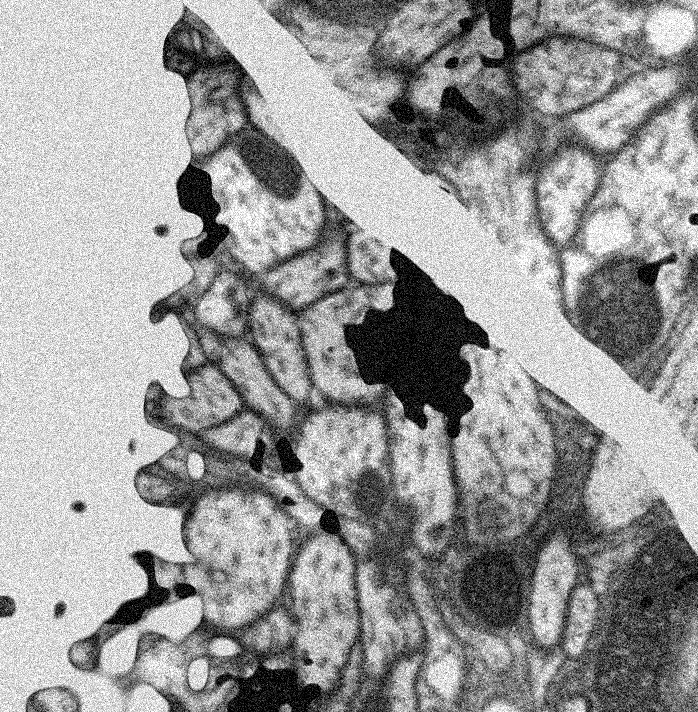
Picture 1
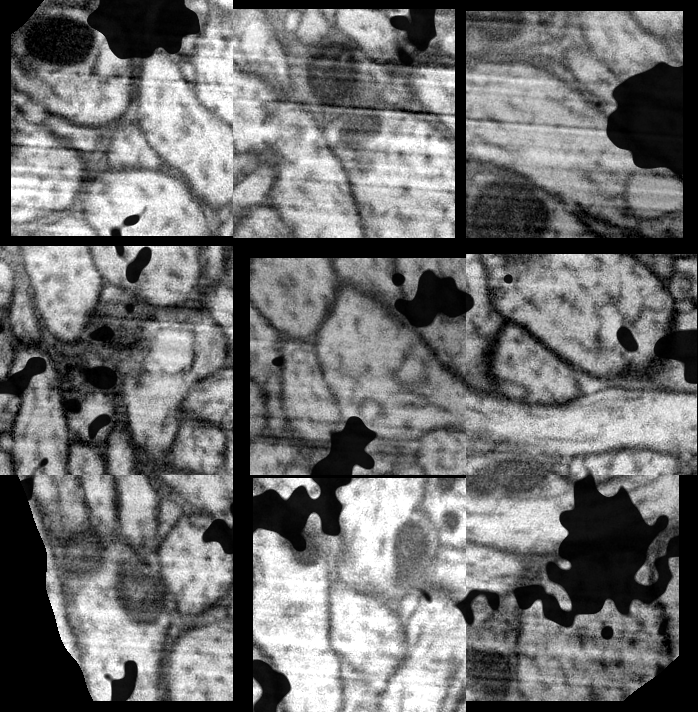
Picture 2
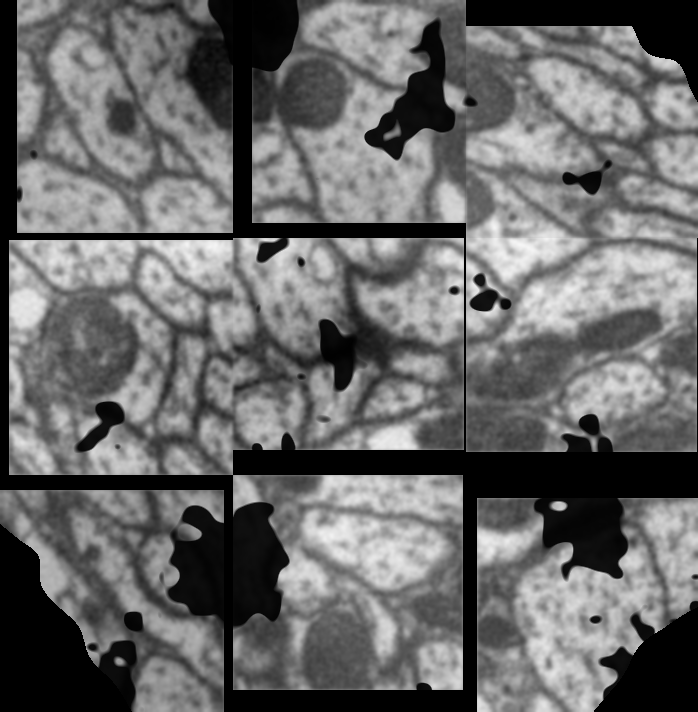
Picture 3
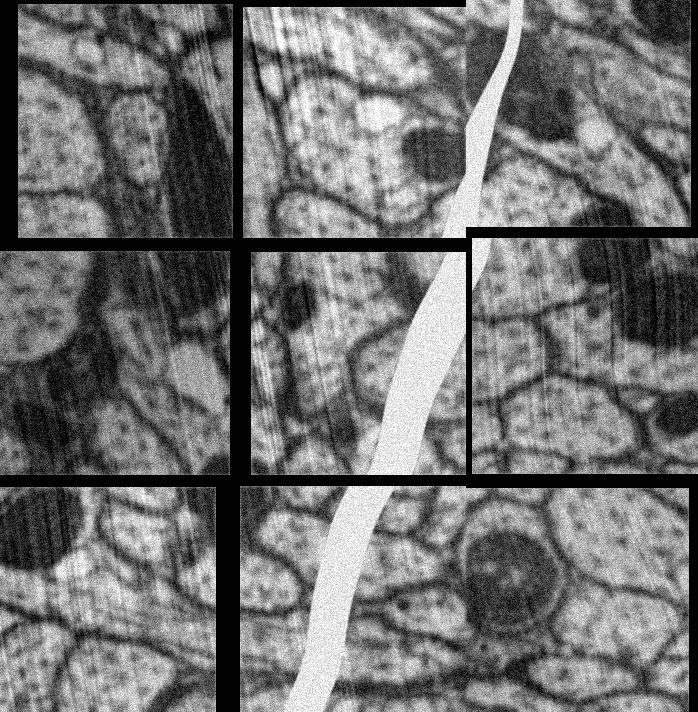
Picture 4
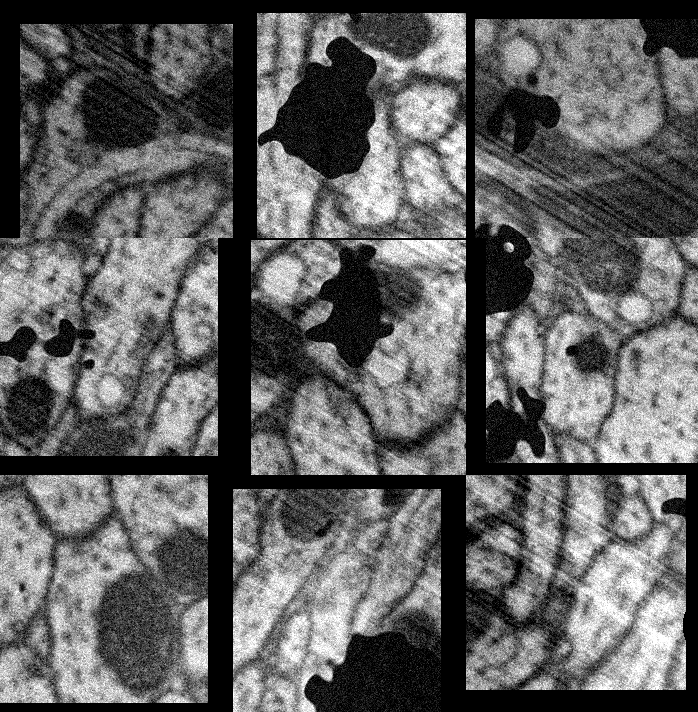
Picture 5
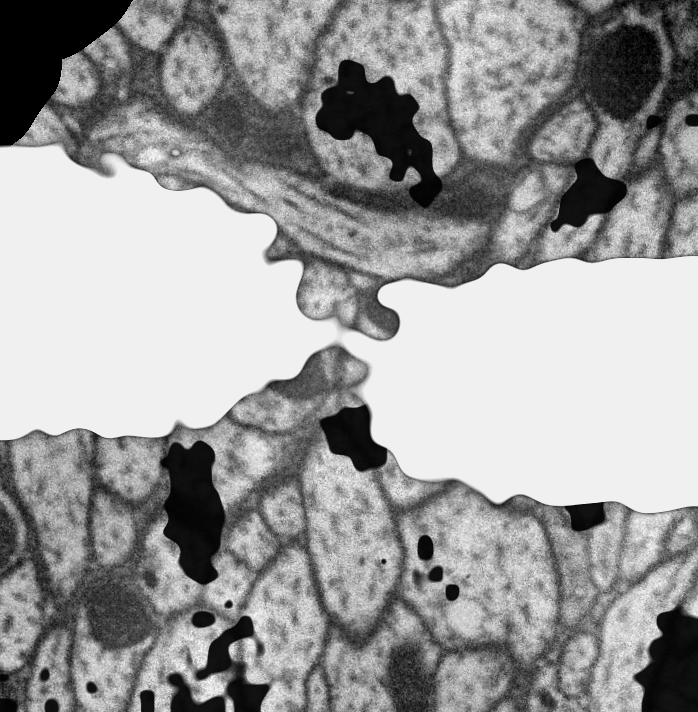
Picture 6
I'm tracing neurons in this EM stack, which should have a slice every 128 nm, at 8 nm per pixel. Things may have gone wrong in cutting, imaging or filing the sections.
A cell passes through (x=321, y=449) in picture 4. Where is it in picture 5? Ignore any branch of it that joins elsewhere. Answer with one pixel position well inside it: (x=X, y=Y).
(x=423, y=112)

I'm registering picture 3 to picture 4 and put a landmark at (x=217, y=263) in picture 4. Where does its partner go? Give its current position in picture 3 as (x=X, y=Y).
(x=472, y=367)

